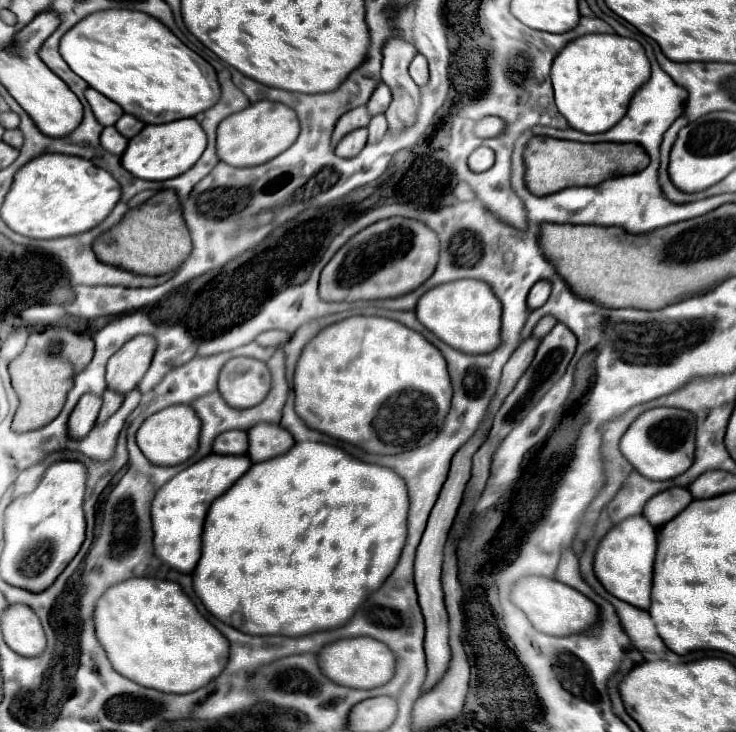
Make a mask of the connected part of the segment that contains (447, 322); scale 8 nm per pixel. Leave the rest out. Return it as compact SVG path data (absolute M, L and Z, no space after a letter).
M454 280L428 290L416 306L418 320L434 332L442 342L466 354L488 354L502 342L500 338L500 300L486 282Z

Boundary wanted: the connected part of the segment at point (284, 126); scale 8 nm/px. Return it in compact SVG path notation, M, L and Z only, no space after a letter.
M260 100L220 122L216 148L220 160L230 166L258 166L276 158L286 148L290 148L296 142L298 134L300 134L300 122L290 106L280 102Z

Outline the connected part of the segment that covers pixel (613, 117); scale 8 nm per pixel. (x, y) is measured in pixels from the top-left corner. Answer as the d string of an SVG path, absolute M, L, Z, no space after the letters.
M586 34L572 40L552 64L552 84L556 94L556 106L574 130L586 134L598 134L610 130L624 114L634 92L650 78L650 62L640 42L618 34Z

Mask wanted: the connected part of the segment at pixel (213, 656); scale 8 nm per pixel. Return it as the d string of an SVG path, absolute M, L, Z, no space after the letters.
M132 578L106 590L94 610L96 636L112 666L140 686L186 694L206 686L226 666L230 644L184 594L178 582Z

